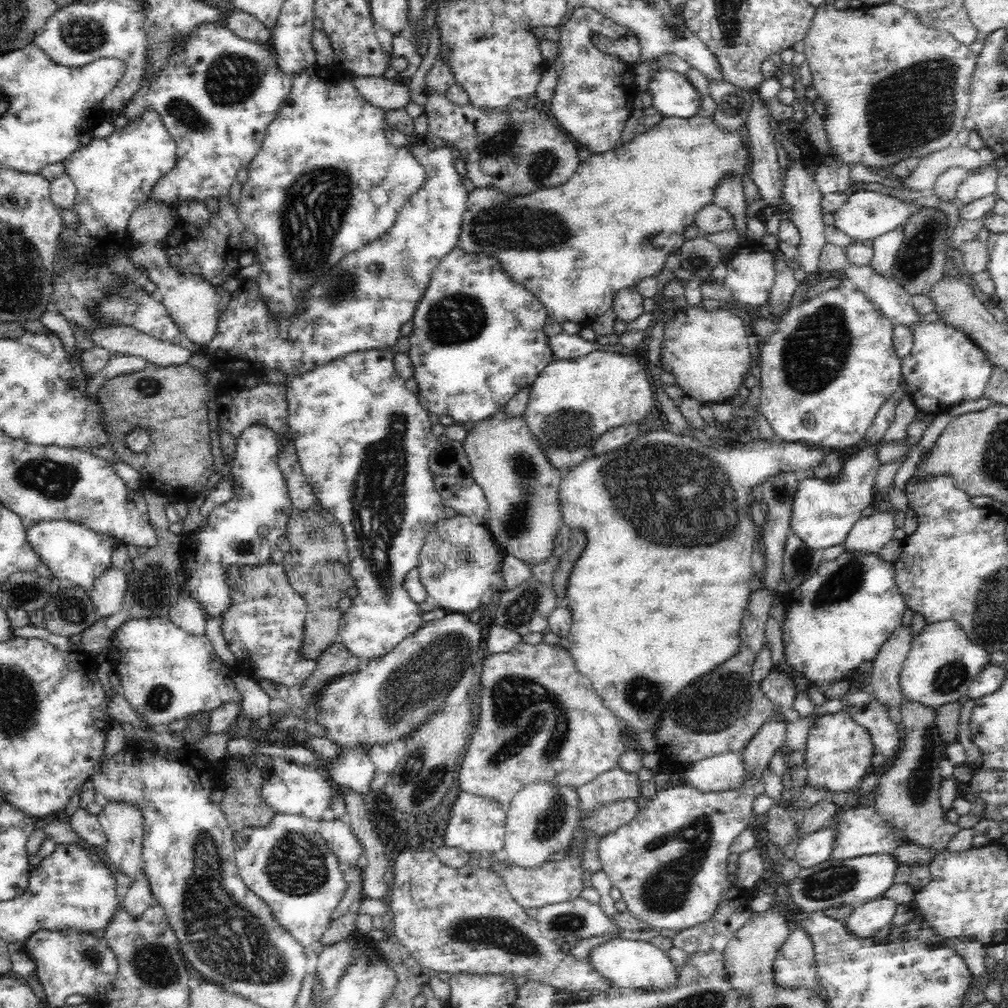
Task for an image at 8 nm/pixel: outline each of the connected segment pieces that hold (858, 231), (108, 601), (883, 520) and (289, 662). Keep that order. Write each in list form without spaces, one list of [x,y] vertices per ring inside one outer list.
[[[859,190],[848,197],[848,202],[834,212],[834,228],[842,230],[846,236],[852,240],[874,240],[898,226],[905,226],[908,220],[919,210],[918,204],[908,204],[900,198],[894,198],[880,192],[870,192],[870,190]]]
[[[110,566],[104,574],[96,578],[88,593],[96,615],[104,619],[117,614],[122,608],[126,591],[127,575],[124,574],[124,569]]]
[[[898,510],[876,511],[871,516],[857,520],[848,536],[845,538],[845,550],[860,550],[864,554],[877,554],[880,549],[892,540],[892,534],[897,528],[894,525],[894,514]]]
[[[266,563],[260,566],[233,566],[232,564],[225,572],[225,576],[231,605],[222,618],[220,628],[241,672],[256,680],[266,679],[282,684],[288,689],[304,683],[317,664],[316,659],[306,659],[302,654],[307,604],[304,597],[292,588],[283,564]]]

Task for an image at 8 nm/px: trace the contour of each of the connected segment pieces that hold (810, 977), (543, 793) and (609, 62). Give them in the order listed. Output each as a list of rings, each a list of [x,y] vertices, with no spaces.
[[[801,926],[792,927],[772,965],[774,981],[784,987],[807,987],[818,992],[818,973],[812,939]]]
[[[534,780],[522,790],[518,790],[506,809],[505,839],[501,847],[506,850],[509,861],[520,868],[540,868],[548,862],[548,856],[568,846],[572,830],[579,822],[579,793],[575,786],[556,786],[545,780]]]
[[[580,6],[570,10],[558,31],[559,53],[554,64],[558,78],[549,105],[552,116],[580,148],[586,148],[593,154],[619,148],[626,120],[635,109],[633,99],[639,93],[634,81],[635,66],[622,62],[617,56],[600,52],[592,44],[591,34],[617,39],[628,35],[627,27],[620,26],[598,10]]]

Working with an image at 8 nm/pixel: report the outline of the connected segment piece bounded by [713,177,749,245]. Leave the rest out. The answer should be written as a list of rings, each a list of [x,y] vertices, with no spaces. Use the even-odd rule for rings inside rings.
[[[738,177],[724,178],[715,188],[715,198],[713,203],[724,208],[734,218],[735,229],[741,234],[740,244],[747,243],[746,240],[746,221],[749,219],[747,214],[748,206],[746,196],[742,193],[742,180]]]

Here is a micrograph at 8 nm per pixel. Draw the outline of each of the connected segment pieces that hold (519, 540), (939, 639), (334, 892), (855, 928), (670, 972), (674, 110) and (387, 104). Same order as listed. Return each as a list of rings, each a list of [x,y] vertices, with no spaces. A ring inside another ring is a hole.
[[[498,412],[475,424],[466,433],[463,447],[471,463],[471,477],[484,490],[488,512],[484,525],[503,551],[526,564],[540,563],[553,555],[556,534],[565,524],[558,490],[564,475],[540,449],[525,426],[525,417],[509,418]]]
[[[951,619],[930,623],[913,638],[908,658],[900,671],[902,700],[912,700],[936,709],[957,702],[968,692],[974,678],[988,665],[990,654],[979,643],[972,643],[960,624]]]
[[[276,813],[265,827],[244,827],[234,832],[235,861],[244,884],[271,908],[273,917],[288,932],[294,934],[302,946],[318,942],[331,925],[330,916],[345,895],[348,883],[338,869],[339,859],[329,850],[320,832],[308,829],[310,818],[295,814]]]
[[[885,896],[854,907],[852,914],[845,918],[847,930],[856,938],[864,938],[866,934],[876,934],[878,930],[889,924],[897,909],[894,900]]]
[[[611,938],[603,945],[594,947],[587,958],[591,959],[591,965],[607,978],[614,987],[626,987],[629,989],[646,989],[656,993],[667,993],[677,983],[679,976],[677,966],[665,951],[656,948],[647,941],[627,940]]]
[[[658,69],[647,85],[652,107],[664,117],[692,118],[701,105],[700,95],[684,75]]]
[[[353,76],[353,83],[362,98],[375,107],[391,111],[410,104],[409,82],[385,77]]]

